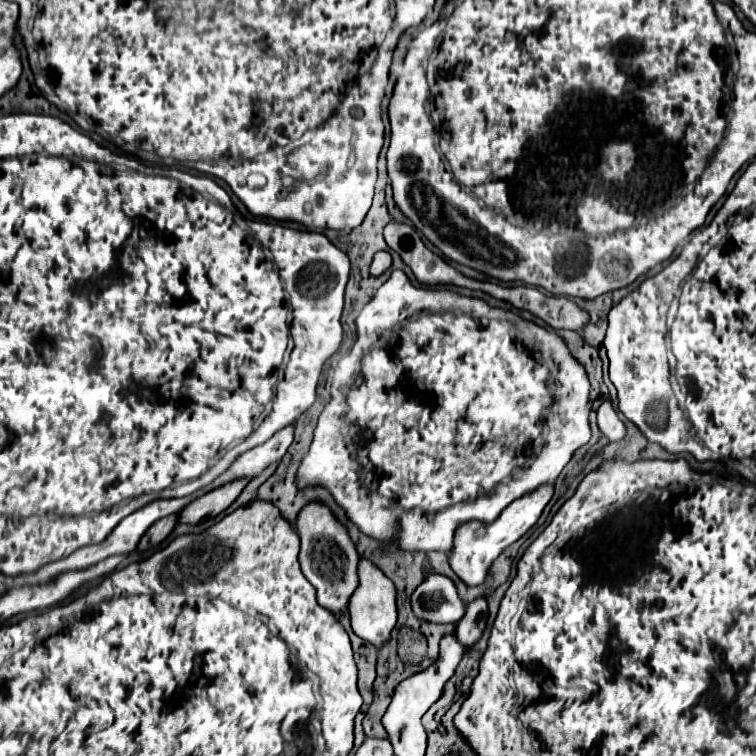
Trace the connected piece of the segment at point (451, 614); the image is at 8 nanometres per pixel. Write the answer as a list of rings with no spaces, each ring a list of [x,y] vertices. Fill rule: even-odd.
[[[430,574],[412,594],[418,618],[436,624],[458,624],[466,612],[454,582],[442,574]]]

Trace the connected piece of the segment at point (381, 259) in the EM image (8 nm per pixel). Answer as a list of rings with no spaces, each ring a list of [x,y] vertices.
[[[378,252],[378,254],[374,256],[374,262],[372,262],[372,266],[370,266],[370,272],[372,272],[372,276],[380,276],[380,274],[384,274],[390,266],[392,266],[392,256],[390,256],[388,252]]]

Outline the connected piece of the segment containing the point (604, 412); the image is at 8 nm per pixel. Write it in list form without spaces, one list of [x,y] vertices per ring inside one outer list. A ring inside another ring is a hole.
[[[610,398],[602,400],[600,408],[598,408],[598,426],[600,426],[600,432],[610,440],[610,442],[618,442],[624,438],[626,434],[626,428],[624,428],[624,422],[620,420],[616,408],[612,406]]]

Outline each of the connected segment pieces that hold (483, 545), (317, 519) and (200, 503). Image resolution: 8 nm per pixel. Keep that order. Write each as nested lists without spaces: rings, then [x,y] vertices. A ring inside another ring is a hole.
[[[542,484],[540,488],[536,488],[536,492],[530,492],[528,496],[522,496],[520,500],[514,500],[512,504],[508,504],[508,508],[492,522],[492,524],[484,524],[486,526],[486,534],[484,538],[476,538],[474,532],[478,526],[472,526],[470,522],[464,522],[456,528],[454,532],[454,544],[452,544],[452,552],[448,552],[448,562],[450,568],[456,572],[456,576],[466,584],[466,586],[478,586],[484,582],[490,564],[496,560],[496,556],[500,556],[502,550],[506,550],[510,544],[514,544],[518,538],[522,538],[540,518],[544,506],[550,502],[554,494],[554,486],[550,484]]]
[[[308,502],[300,512],[296,520],[296,530],[302,540],[300,544],[300,568],[308,582],[314,584],[318,604],[332,610],[334,614],[346,610],[348,598],[358,586],[358,576],[356,576],[356,564],[360,560],[356,546],[342,522],[336,520],[332,510],[326,504],[320,502]]]
[[[250,478],[244,480],[232,480],[220,488],[214,488],[212,492],[200,496],[192,504],[188,504],[180,512],[180,522],[184,524],[198,524],[202,520],[216,518],[220,512],[224,512],[244,490],[244,486],[250,482]]]

